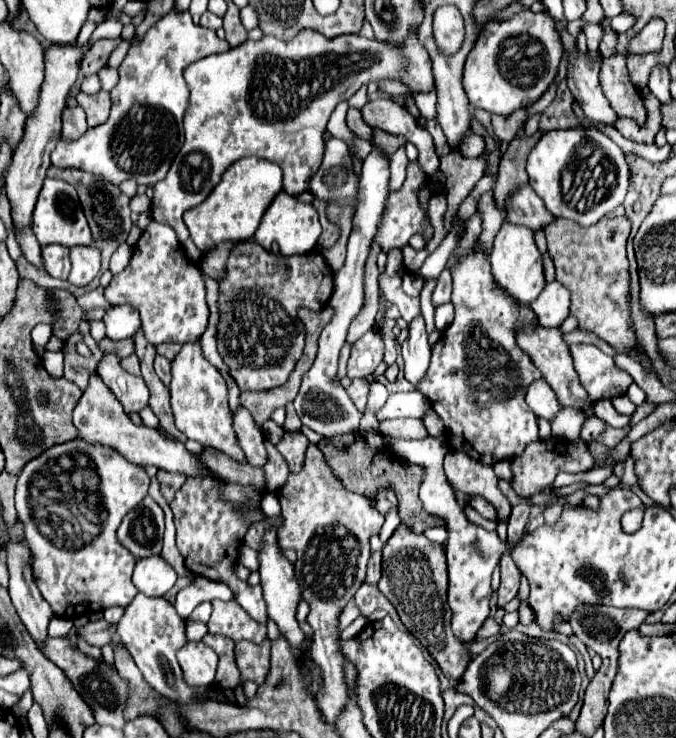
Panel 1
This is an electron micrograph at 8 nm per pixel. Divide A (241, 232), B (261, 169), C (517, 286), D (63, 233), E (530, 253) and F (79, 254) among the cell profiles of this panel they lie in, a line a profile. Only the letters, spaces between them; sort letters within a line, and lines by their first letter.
A B
C E
D
F

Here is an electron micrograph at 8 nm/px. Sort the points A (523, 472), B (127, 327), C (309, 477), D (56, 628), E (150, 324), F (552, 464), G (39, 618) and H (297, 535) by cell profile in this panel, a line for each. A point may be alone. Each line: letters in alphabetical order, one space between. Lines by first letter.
A F
B
C H
D
E
G

